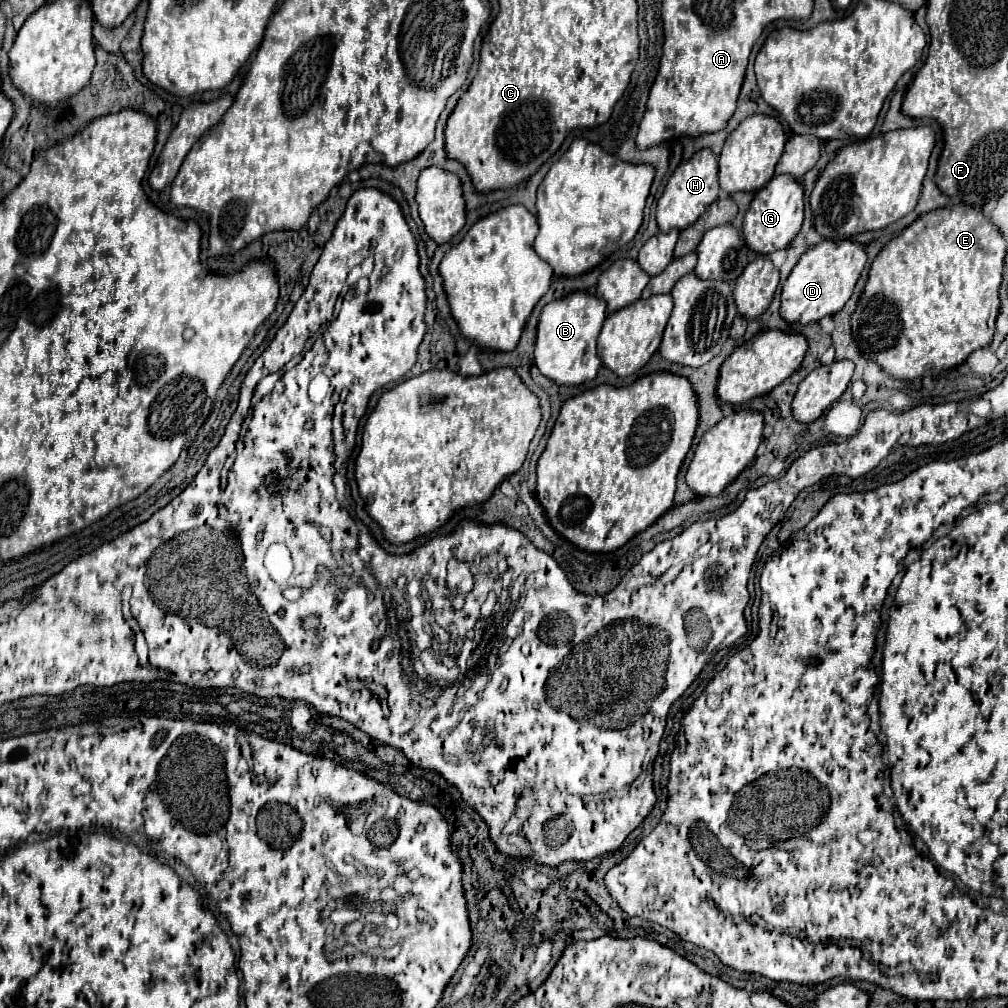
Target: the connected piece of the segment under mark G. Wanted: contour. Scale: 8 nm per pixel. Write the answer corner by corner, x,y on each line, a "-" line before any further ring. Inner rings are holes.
776,175
774,179
770,179
770,183
766,183
766,187
762,187
754,195
754,199
744,215
742,235
744,235
746,247
754,253
760,253
760,255
770,255
778,249
788,247
802,227
802,219
804,219
802,197
804,197
804,187
794,177

